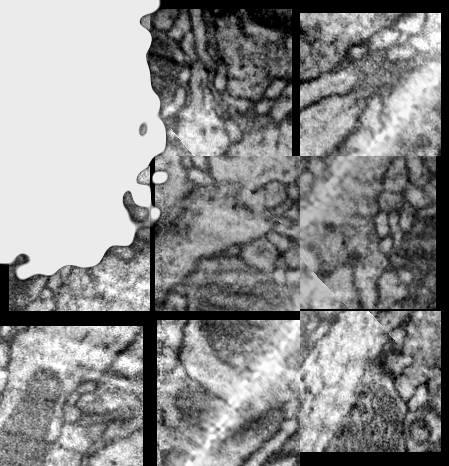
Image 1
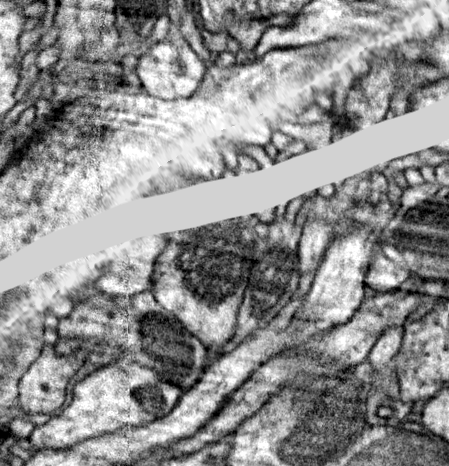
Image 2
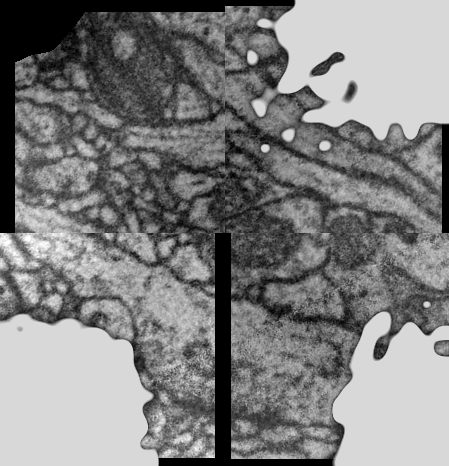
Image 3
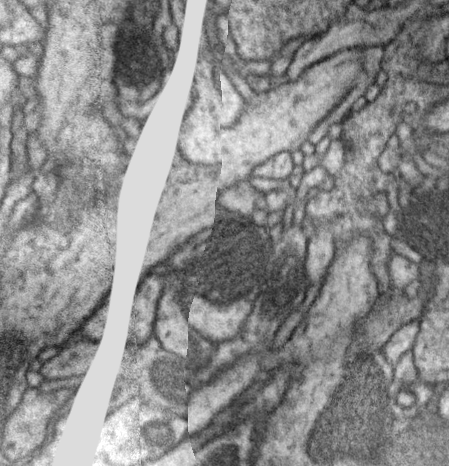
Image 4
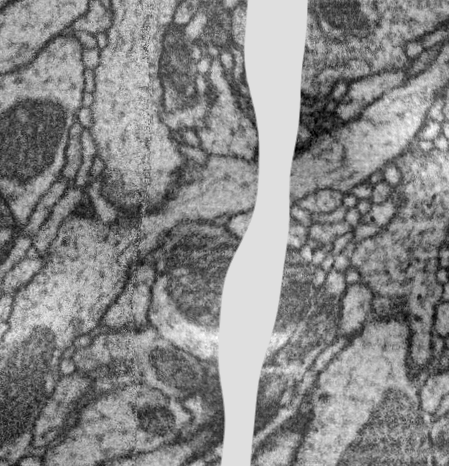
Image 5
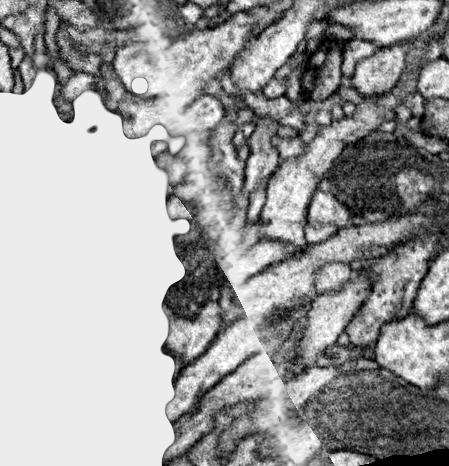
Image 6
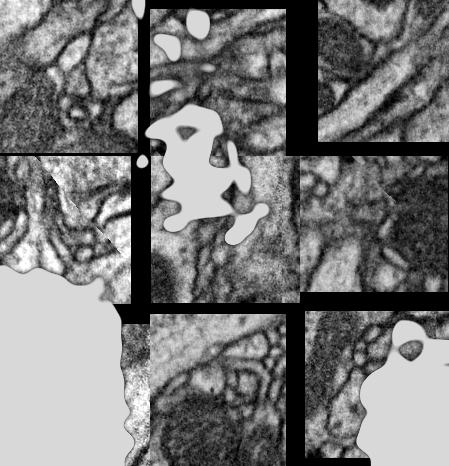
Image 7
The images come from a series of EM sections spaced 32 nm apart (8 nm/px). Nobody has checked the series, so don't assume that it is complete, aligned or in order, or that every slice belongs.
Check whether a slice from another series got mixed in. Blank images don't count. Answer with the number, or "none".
none

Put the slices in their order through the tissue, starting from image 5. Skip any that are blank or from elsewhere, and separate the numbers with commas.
5, 1, 4, 7, 2, 3, 6

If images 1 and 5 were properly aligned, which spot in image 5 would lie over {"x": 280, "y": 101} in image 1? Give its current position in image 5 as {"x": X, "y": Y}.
{"x": 347, "y": 98}

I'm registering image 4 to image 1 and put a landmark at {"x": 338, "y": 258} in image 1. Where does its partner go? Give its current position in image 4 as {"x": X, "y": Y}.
{"x": 350, "y": 245}

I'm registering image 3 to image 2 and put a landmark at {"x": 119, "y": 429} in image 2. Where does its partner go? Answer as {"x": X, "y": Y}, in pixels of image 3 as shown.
{"x": 448, "y": 237}

